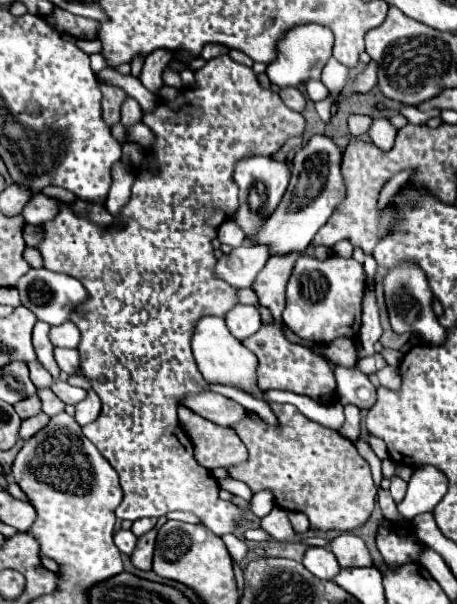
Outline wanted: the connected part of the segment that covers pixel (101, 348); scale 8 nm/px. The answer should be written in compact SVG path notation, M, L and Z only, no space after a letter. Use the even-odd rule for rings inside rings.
M221 55L221 57L215 57L215 59L207 61L203 69L195 71L195 81L197 81L195 87L193 89L181 89L179 95L177 95L177 99L173 99L173 101L163 101L161 99L157 103L157 109L153 113L143 113L143 123L147 127L151 127L151 131L155 133L155 145L153 145L151 151L155 155L155 163L159 167L159 173L155 173L155 175L153 173L147 173L145 163L141 163L139 173L137 173L137 179L135 179L133 189L131 189L131 201L121 211L121 215L129 215L129 221L127 221L125 229L119 231L119 233L99 231L99 227L95 223L87 221L85 217L77 217L73 211L67 209L67 205L63 205L63 209L59 211L59 215L53 221L43 223L45 237L43 237L41 245L39 245L39 251L43 255L43 265L47 269L73 275L89 291L89 299L83 303L83 307L79 307L79 311L75 311L71 315L71 321L81 331L81 343L77 347L79 349L79 355L81 355L81 373L91 379L93 391L99 395L103 409L101 409L101 415L97 417L95 423L89 423L89 425L83 427L83 435L103 453L103 457L119 473L119 481L121 481L121 489L123 489L123 501L117 507L115 515L119 519L135 521L135 519L141 519L141 517L163 517L163 515L167 515L171 511L187 511L187 513L193 513L201 521L201 525L205 525L207 529L211 529L217 537L223 537L227 533L235 533L237 531L237 527L245 519L245 509L239 507L239 505L235 505L235 503L231 503L231 501L221 501L219 499L219 483L213 477L213 473L207 471L203 465L199 465L199 461L195 459L191 439L185 435L183 427L179 427L177 407L183 403L185 395L209 391L209 383L199 373L197 363L195 363L193 353L191 353L191 339L193 339L197 321L201 317L205 317L205 315L225 317L227 311L239 303L239 299L235 299L235 295L237 295L239 289L223 283L223 279L215 279L215 263L217 263L217 257L213 255L213 245L211 245L211 241L217 237L219 225L225 219L229 219L237 211L237 207L239 207L239 201L237 201L237 191L239 189L237 189L237 183L233 179L235 163L239 163L243 157L251 157L251 155L271 155L289 137L299 137L303 133L305 119L303 119L301 113L295 113L289 107L285 107L285 103L281 101L281 97L275 91L263 89L259 85L259 81L257 81L255 73L249 67L241 65L241 63L235 63L229 55Z

